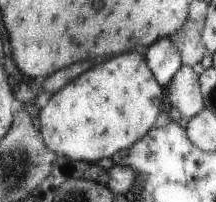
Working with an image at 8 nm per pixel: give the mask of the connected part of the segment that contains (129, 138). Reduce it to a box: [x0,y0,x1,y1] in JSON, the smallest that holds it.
[38,51,163,163]

